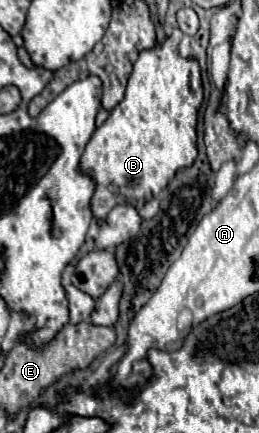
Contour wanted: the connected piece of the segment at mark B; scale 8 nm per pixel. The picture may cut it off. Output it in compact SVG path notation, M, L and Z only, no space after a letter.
M174 28L170 36L162 44L156 44L150 50L142 50L140 58L134 64L134 70L128 78L124 100L110 112L108 120L96 128L92 134L84 156L82 156L82 172L94 176L96 192L92 198L92 214L102 220L114 206L128 204L140 210L146 202L156 198L162 188L170 184L178 170L194 164L196 150L196 126L198 126L198 110L204 102L204 88L200 78L200 64L196 58L184 58L178 52L178 42L182 40L182 30Z

